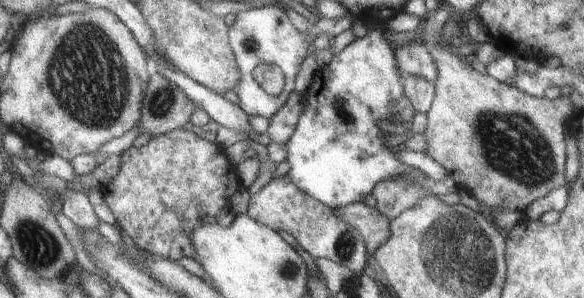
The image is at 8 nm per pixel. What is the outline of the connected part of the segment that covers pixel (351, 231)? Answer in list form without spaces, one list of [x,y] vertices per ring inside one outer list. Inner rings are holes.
[[[290,174],[274,178],[256,196],[250,196],[250,204],[248,204],[246,214],[252,216],[254,220],[278,230],[280,234],[288,236],[290,240],[298,242],[314,260],[328,258],[336,264],[344,264],[346,268],[350,268],[354,272],[354,276],[360,276],[364,272],[364,266],[370,258],[364,234],[356,226],[348,224],[338,214],[336,208],[332,208],[332,206],[320,202],[318,198],[314,198],[312,194],[304,192],[292,180]]]

